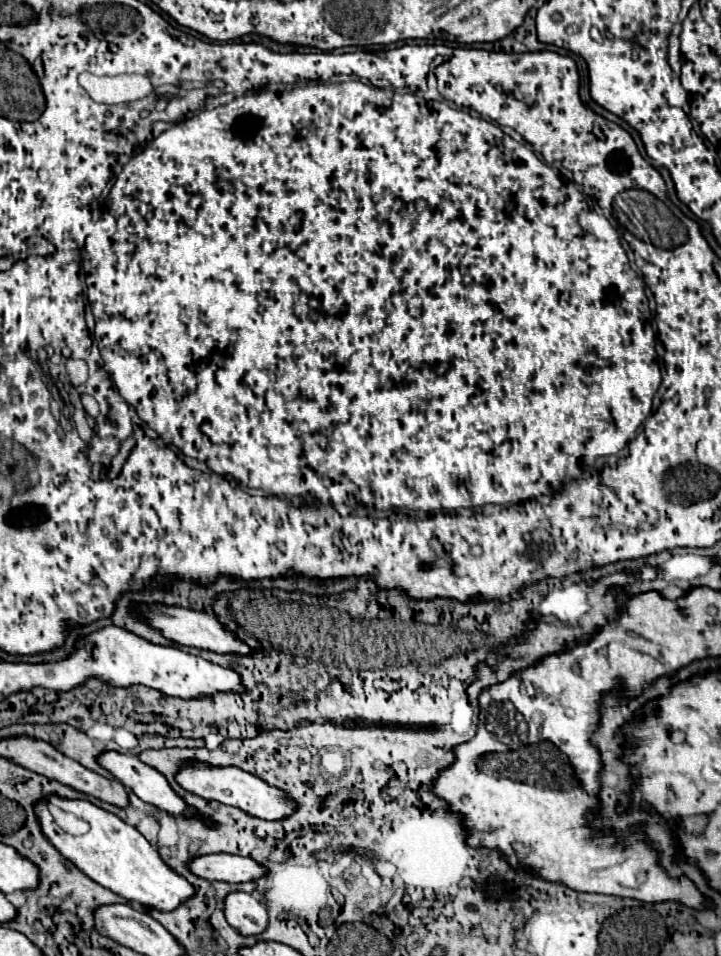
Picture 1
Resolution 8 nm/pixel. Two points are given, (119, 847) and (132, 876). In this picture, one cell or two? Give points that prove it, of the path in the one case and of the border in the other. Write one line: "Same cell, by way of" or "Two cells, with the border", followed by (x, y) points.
Same cell, by way of (122, 863)

